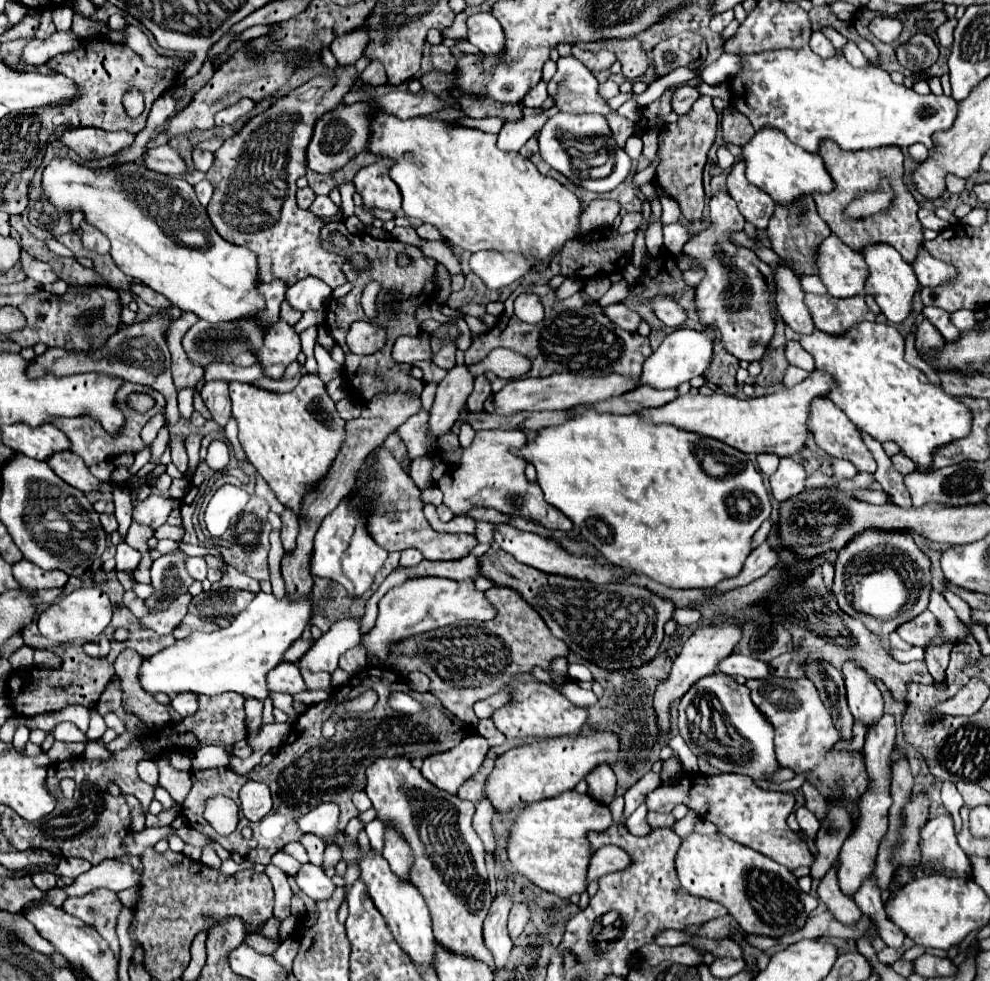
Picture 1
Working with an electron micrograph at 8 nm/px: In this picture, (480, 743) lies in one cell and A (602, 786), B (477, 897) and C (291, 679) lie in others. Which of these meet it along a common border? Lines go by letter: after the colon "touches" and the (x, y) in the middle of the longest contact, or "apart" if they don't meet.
A: apart
B: touches (435, 784)
C: apart

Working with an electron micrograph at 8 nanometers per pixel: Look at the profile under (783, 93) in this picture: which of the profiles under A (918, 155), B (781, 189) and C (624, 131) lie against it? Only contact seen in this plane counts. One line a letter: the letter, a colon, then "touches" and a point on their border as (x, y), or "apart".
A: touches (921, 143)
B: touches (788, 139)
C: apart

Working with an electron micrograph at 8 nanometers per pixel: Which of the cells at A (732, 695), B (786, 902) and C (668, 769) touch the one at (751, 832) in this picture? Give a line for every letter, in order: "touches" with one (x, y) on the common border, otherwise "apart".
A: touches (748, 776)
B: touches (756, 851)
C: touches (673, 784)

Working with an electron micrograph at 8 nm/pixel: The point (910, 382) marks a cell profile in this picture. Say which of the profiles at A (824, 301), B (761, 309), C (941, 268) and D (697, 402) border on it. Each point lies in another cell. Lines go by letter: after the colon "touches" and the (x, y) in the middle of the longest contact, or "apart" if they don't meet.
A: touches (844, 331)
B: apart
C: apart
D: touches (829, 375)

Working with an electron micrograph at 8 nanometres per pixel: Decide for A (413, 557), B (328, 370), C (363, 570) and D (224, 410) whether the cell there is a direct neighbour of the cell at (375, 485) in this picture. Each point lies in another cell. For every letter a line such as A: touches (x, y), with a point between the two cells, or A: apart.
A: touches (414, 548)
B: apart
C: touches (365, 526)
D: apart

